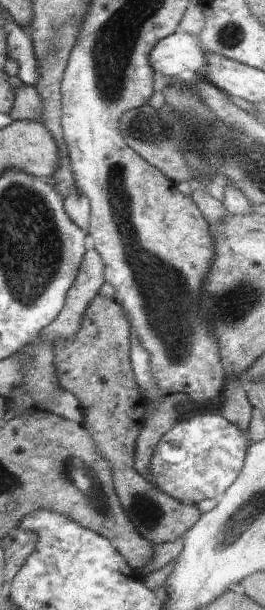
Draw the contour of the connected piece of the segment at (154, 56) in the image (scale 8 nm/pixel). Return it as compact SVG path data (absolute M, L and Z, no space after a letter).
M175 32L153 46L149 52L149 64L154 73L162 76L179 76L181 72L191 70L195 77L199 77L207 66L207 56L198 37Z

